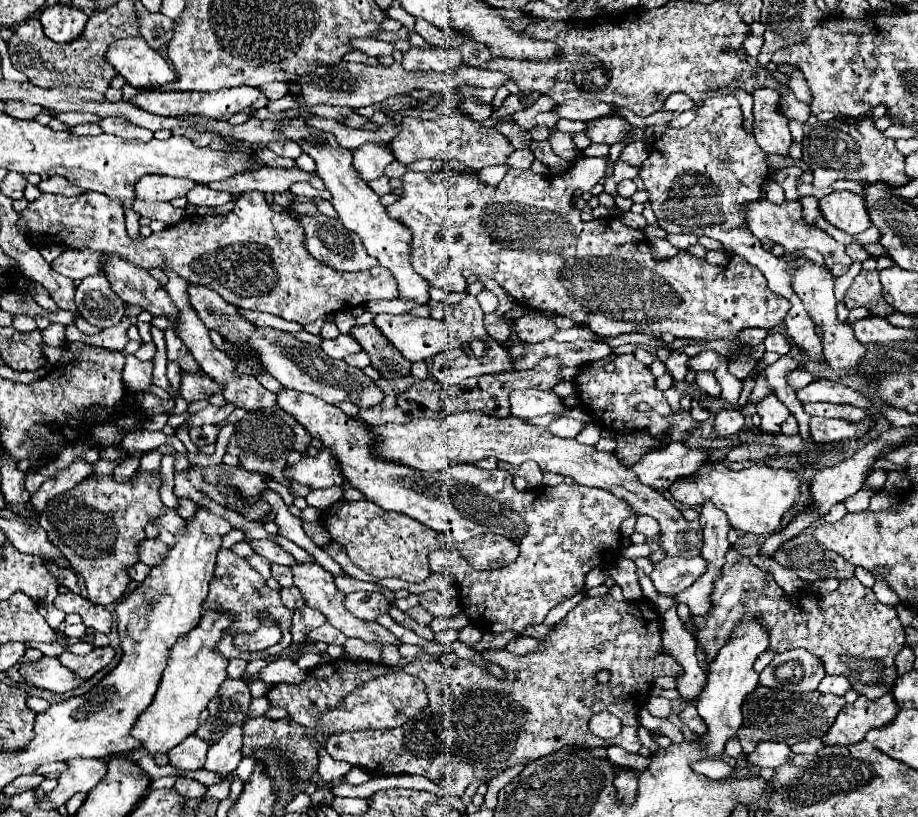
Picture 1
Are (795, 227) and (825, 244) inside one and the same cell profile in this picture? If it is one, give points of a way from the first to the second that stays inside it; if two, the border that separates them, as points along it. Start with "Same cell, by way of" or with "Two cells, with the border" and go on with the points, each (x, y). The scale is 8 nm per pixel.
Same cell, by way of (810, 235)

